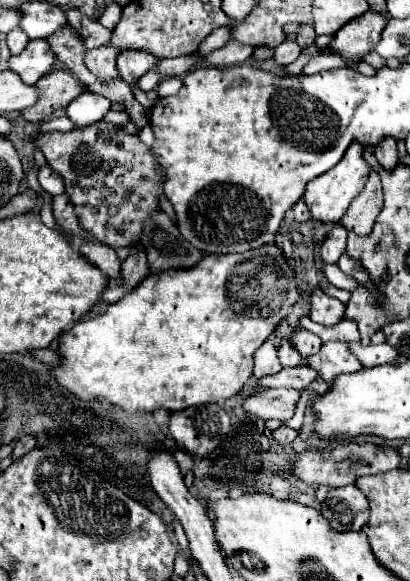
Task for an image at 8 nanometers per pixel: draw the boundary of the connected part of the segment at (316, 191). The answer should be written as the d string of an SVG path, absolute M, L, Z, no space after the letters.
M352 143L350 151L346 151L346 155L340 159L340 163L336 167L332 167L330 171L326 171L324 175L318 175L316 179L312 179L306 185L306 193L304 193L304 203L310 209L310 215L322 223L338 223L346 211L346 207L350 205L350 201L362 191L362 187L366 185L366 179L370 175L370 167L366 167L366 161L362 159L362 145L360 143Z

